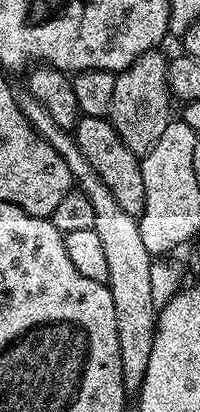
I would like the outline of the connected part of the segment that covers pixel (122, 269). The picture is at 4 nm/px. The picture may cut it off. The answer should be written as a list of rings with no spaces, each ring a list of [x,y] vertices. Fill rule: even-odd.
[[[24,94],[19,99],[19,107],[33,125],[35,132],[49,145],[53,145],[53,149],[57,149],[65,165],[69,165],[74,186],[83,191],[93,205],[94,228],[101,237],[101,245],[105,248],[105,257],[109,264],[106,284],[113,297],[113,313],[117,313],[117,345],[121,348],[123,388],[129,393],[137,393],[143,387],[145,369],[149,369],[149,357],[153,354],[155,340],[155,322],[159,319],[159,312],[153,305],[153,288],[149,282],[149,265],[153,256],[141,242],[138,218],[125,213],[125,209],[117,205],[105,181],[97,177],[97,169],[93,169],[93,165],[85,161],[85,153],[81,153],[81,149],[76,145],[74,134],[61,129],[57,121],[49,117],[49,112],[45,105],[41,105],[41,101],[37,101],[32,95]]]

